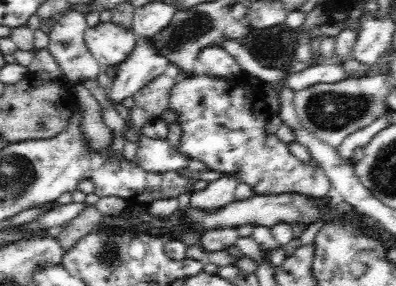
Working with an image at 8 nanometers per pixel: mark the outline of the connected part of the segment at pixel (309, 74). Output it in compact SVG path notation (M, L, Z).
M322 63L321 65L312 65L301 73L289 75L287 85L295 92L307 88L312 84L341 82L347 80L352 75L348 74L341 65L337 63Z

